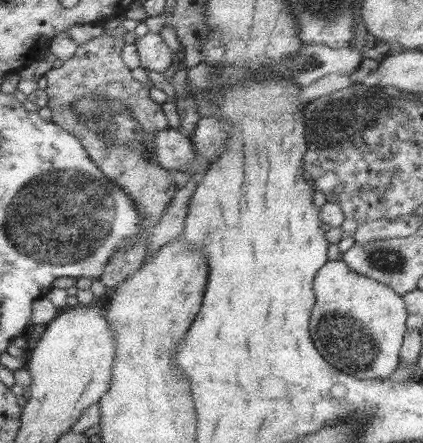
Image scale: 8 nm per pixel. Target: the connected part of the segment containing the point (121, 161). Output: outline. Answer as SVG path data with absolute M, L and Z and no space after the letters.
M105 32L80 46L73 59L49 70L44 81L53 120L81 139L95 164L133 197L139 213L145 217L142 233L129 248L123 248L113 256L102 275L103 282L112 292L143 267L151 249L149 237L184 184L180 172L172 172L156 161L157 141L171 124L164 105L151 97L151 89L137 81L133 69L123 61L125 45L127 39L124 36Z

